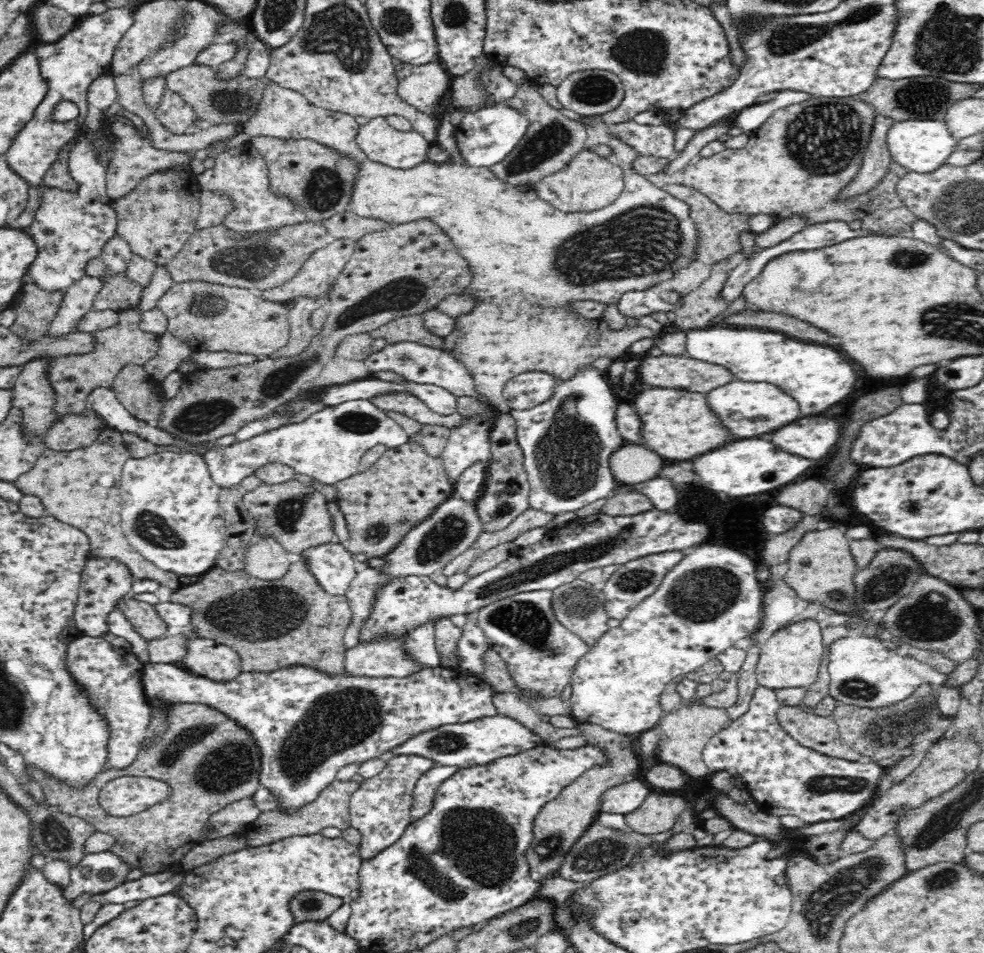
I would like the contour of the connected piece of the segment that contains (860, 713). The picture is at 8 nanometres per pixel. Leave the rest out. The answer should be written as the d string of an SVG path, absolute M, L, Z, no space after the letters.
M922 682L908 698L890 706L880 708L862 708L860 706L838 704L832 719L838 726L838 733L863 760L874 761L890 758L896 750L912 746L916 736L930 728L934 717L942 716L937 708L937 692L934 684Z

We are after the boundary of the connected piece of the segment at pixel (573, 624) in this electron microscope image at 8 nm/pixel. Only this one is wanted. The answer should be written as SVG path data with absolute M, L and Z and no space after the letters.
M580 576L572 583L563 584L553 591L553 601L552 606L555 612L555 617L568 629L570 632L579 636L586 644L591 647L593 644L597 643L597 640L608 632L608 620L610 619L606 609L603 607L603 602L605 601L605 596L603 596L603 585L606 580L602 582L584 582Z

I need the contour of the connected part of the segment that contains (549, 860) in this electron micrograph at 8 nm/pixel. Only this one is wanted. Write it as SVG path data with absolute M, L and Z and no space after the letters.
M580 723L584 744L600 747L604 755L610 759L611 765L598 765L582 774L570 787L564 788L560 796L547 802L535 816L532 824L532 842L526 850L526 861L530 879L544 882L556 875L564 856L574 847L574 843L596 822L601 810L601 797L606 790L633 779L642 766L636 752L630 749L635 744L635 737L611 732L602 726L590 723Z

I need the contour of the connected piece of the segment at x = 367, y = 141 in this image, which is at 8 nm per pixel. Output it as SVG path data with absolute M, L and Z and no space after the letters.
M385 117L369 119L355 139L367 158L392 168L412 168L426 161L432 146L419 132L399 131Z

